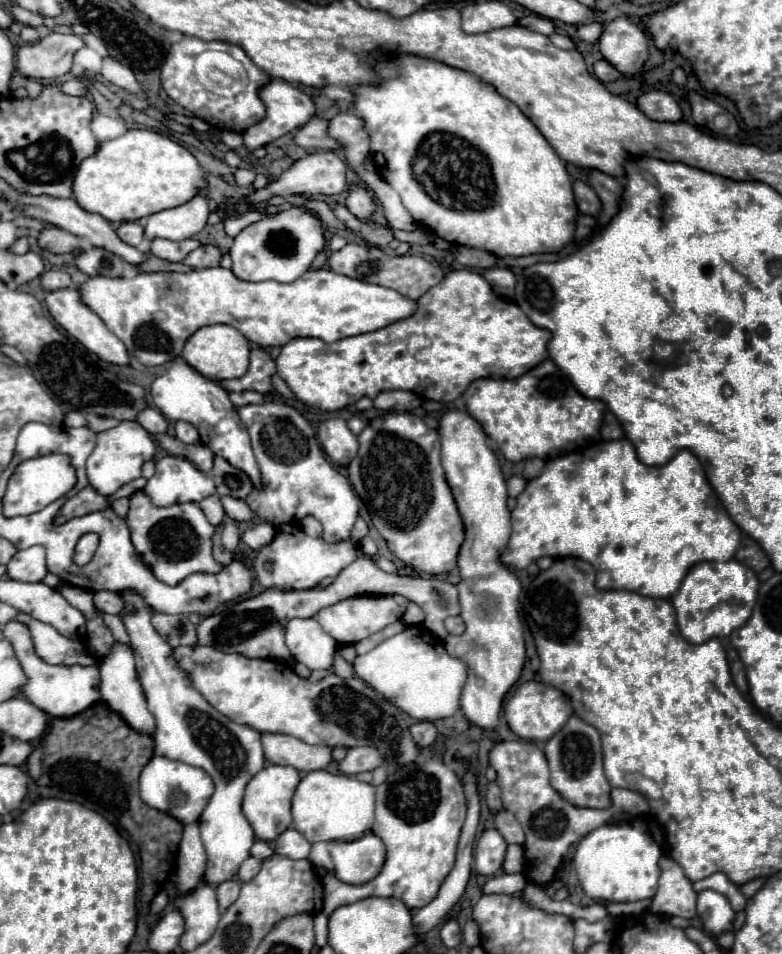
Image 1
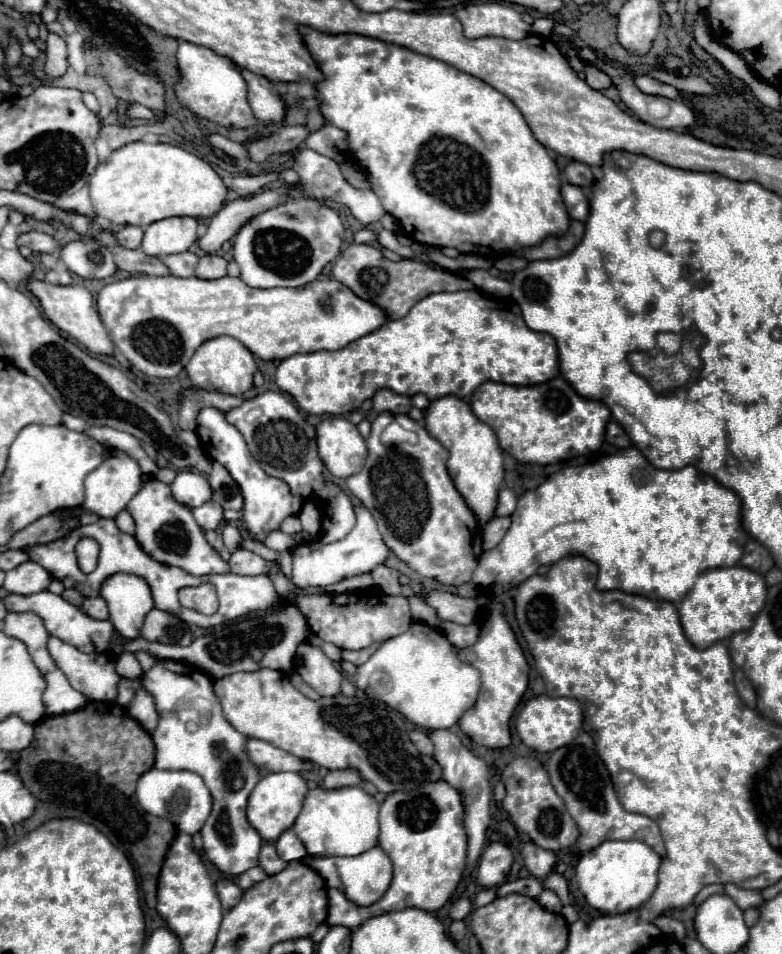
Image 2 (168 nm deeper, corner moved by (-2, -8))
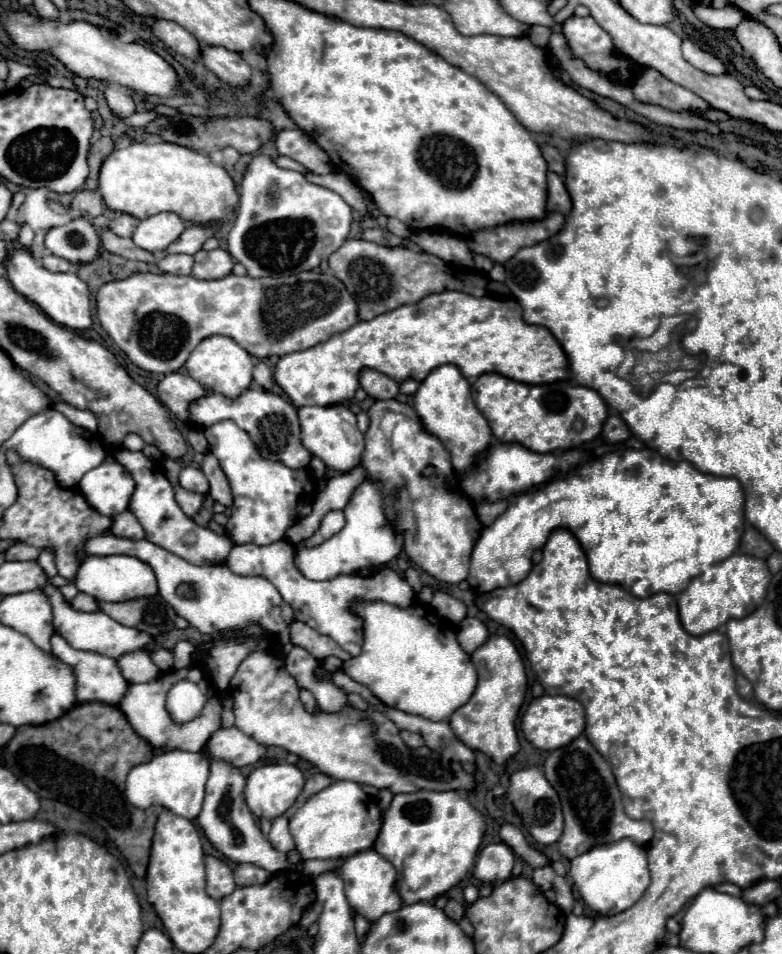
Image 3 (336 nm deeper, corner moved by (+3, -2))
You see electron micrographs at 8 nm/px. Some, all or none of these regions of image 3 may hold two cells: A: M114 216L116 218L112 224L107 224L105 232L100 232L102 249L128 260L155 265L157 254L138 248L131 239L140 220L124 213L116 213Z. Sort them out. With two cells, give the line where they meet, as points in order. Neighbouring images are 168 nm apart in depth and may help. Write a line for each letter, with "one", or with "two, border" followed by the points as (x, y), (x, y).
A: two, border (106, 227), (121, 237), (130, 238)

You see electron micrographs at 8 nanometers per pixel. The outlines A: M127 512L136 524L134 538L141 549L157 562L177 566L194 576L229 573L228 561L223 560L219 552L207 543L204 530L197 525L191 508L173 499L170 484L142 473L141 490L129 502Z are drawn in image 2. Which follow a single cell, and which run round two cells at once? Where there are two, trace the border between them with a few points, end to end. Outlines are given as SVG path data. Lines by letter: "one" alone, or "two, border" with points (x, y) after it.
A: one

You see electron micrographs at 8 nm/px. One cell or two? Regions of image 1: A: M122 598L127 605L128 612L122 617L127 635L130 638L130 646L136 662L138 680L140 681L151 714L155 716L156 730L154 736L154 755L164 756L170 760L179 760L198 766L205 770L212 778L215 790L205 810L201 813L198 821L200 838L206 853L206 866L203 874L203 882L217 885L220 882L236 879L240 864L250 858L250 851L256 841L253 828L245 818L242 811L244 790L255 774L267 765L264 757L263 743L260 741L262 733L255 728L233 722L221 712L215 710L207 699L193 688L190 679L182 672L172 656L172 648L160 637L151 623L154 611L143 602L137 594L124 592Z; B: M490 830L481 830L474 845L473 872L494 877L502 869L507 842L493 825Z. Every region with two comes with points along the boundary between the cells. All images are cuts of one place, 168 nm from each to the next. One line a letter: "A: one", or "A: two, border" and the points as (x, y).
A: one
B: one

